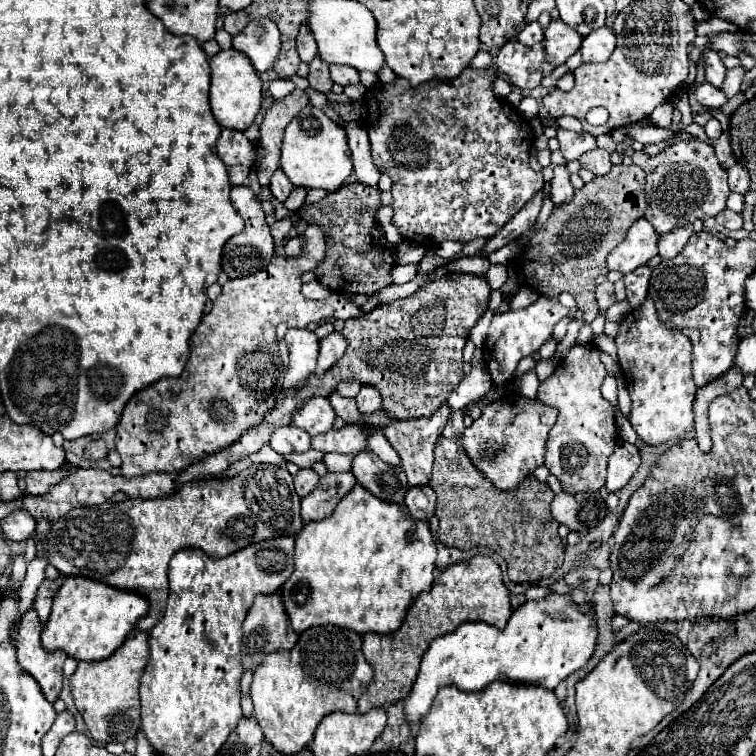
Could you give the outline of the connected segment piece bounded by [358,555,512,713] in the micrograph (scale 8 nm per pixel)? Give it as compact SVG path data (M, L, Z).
M476 555L450 565L440 573L428 593L418 595L398 631L392 635L366 633L362 637L362 653L374 667L374 679L358 701L358 713L368 713L374 707L386 707L406 699L416 681L422 655L436 637L454 631L464 621L484 621L502 629L510 613L510 595L502 581L502 571L492 557Z

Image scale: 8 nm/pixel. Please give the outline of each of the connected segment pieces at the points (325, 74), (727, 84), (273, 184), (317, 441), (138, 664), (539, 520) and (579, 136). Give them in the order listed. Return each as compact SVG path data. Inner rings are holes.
M314 57L310 63L310 71L308 71L308 83L312 89L320 91L320 93L328 93L332 89L332 79L330 79L330 71L328 71L328 63L324 63L320 57Z
M744 67L730 69L726 73L726 79L724 79L722 87L720 87L726 97L734 97L738 91L742 91L742 77L744 77Z
M276 169L276 173L272 175L272 181L270 181L270 191L272 191L272 195L274 195L280 203L284 203L284 201L288 199L288 195L290 195L292 189L294 189L294 185L290 185L290 181L288 181L288 177L282 173L282 169Z
M344 425L342 429L330 429L328 433L312 439L312 449L322 453L350 453L356 455L366 449L366 435L356 425Z
M134 629L124 641L124 645L112 657L104 661L94 661L94 663L88 663L88 661L78 663L76 673L70 677L72 697L76 703L76 709L84 717L84 723L90 735L96 741L124 743L126 739L136 735L138 725L140 725L138 687L140 687L142 669L146 667L148 659L150 659L148 633ZM106 725L108 725L108 733L106 733Z
M454 411L434 449L434 469L428 485L438 495L436 517L440 519L440 529L438 529L440 541L446 547L456 547L456 549L464 549L464 545L488 547L506 561L508 577L514 583L534 583L540 577L548 577L564 561L564 541L558 535L558 521L554 521L550 513L550 503L554 499L552 489L548 487L548 483L542 483L534 477L526 477L512 491L496 489L490 479L486 479L482 473L478 473L478 469L474 469L470 457L466 457L466 449L462 449L462 433L464 433L464 411Z
M558 127L556 139L560 143L560 151L566 161L578 159L582 153L596 147L596 139L590 133L574 133L574 131L566 131Z

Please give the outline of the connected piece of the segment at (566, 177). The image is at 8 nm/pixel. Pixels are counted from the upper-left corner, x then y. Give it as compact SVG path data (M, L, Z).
M566 165L554 167L554 179L552 179L552 201L554 205L564 205L574 195L574 187L570 183L570 173Z

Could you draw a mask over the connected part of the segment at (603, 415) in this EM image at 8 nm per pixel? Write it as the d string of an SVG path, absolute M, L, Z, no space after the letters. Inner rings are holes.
M576 345L556 371L540 383L538 399L546 405L554 405L560 415L546 441L544 465L558 477L562 491L598 491L606 481L606 463L618 443L618 431L614 423L614 407L602 397L600 387L606 377L606 369L600 361L600 353L594 345Z

